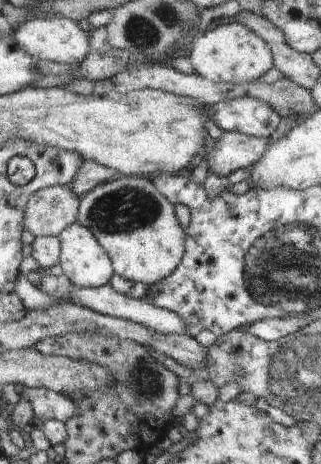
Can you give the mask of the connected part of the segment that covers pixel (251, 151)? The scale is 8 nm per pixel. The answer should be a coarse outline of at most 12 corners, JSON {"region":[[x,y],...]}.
{"region":[[225,131],[206,157],[208,172],[229,176],[255,166],[270,138]]}

